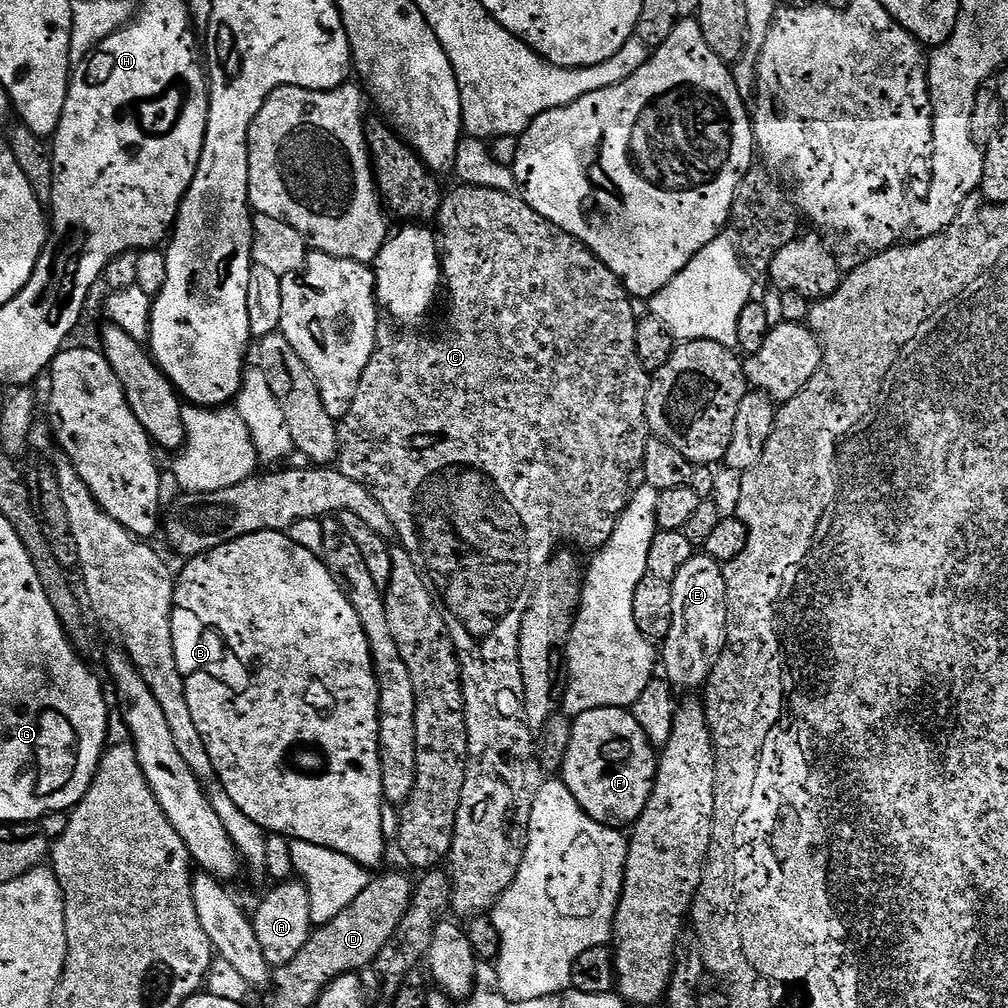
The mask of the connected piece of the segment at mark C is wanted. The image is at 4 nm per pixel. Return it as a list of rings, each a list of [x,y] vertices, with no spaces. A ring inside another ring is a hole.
[[[456,186],[456,189],[449,196],[447,193],[441,199],[438,209],[439,220],[438,243],[442,253],[442,276],[446,281],[446,292],[448,288],[448,332],[440,332],[437,336],[411,336],[408,333],[411,331],[400,331],[395,327],[392,327],[393,329],[381,327],[377,331],[376,349],[366,366],[366,370],[362,374],[362,378],[358,382],[358,394],[354,398],[350,410],[338,424],[340,429],[338,467],[342,474],[346,474],[346,478],[354,478],[354,482],[365,484],[367,488],[371,488],[374,498],[378,498],[378,502],[382,502],[382,510],[386,510],[386,514],[390,514],[390,522],[396,524],[396,536],[399,543],[412,555],[414,562],[420,567],[421,572],[424,573],[431,587],[432,594],[436,598],[436,603],[440,611],[444,614],[446,626],[450,630],[450,638],[454,642],[454,646],[460,657],[460,685],[464,691],[464,717],[466,718],[466,726],[468,727],[468,765],[466,766],[466,774],[464,775],[464,785],[462,786],[462,794],[460,795],[456,825],[452,828],[452,849],[450,849],[446,857],[446,871],[452,882],[451,911],[453,913],[456,911],[458,915],[464,916],[463,918],[471,918],[491,910],[498,903],[503,892],[516,880],[518,870],[524,861],[524,848],[528,845],[530,810],[534,806],[534,798],[538,798],[538,790],[544,785],[546,779],[546,773],[541,768],[540,760],[536,756],[533,729],[528,727],[528,722],[524,719],[524,687],[522,686],[522,670],[520,669],[520,627],[522,626],[522,618],[532,601],[532,590],[536,578],[546,566],[546,562],[552,556],[553,552],[557,551],[561,546],[571,546],[576,550],[585,548],[588,554],[595,553],[597,550],[603,548],[604,544],[610,538],[610,534],[614,534],[616,522],[626,510],[630,498],[634,498],[636,491],[645,484],[644,455],[646,454],[646,446],[650,439],[648,419],[646,418],[646,398],[648,397],[650,373],[644,369],[642,362],[638,362],[636,343],[634,342],[638,312],[632,309],[634,300],[633,297],[629,296],[628,291],[624,289],[624,283],[582,241],[570,234],[566,234],[566,230],[554,226],[546,218],[542,218],[525,200],[521,200],[519,195],[512,192],[490,190],[489,188]]]

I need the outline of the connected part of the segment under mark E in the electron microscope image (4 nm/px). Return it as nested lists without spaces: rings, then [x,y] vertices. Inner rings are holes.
[[[693,554],[674,578],[670,634],[662,642],[662,672],[673,689],[703,689],[727,637],[728,587],[723,567],[714,558]]]

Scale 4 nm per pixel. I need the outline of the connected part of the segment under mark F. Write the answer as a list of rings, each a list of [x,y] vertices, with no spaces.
[[[619,706],[615,708],[599,708],[582,713],[572,721],[572,737],[570,750],[566,750],[566,762],[562,769],[562,779],[574,794],[578,806],[590,818],[599,824],[609,826],[631,825],[642,814],[646,802],[652,793],[652,784],[656,780],[657,753],[649,744],[646,734],[642,734],[642,726],[633,718],[631,711]]]

